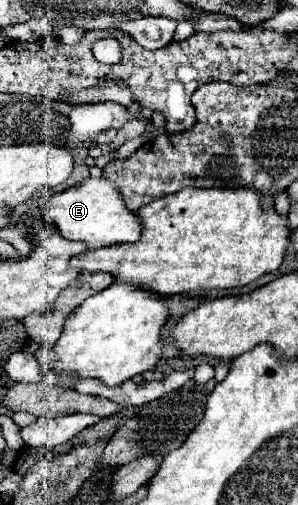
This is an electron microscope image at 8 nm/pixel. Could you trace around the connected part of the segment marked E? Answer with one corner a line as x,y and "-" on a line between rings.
86,178
84,182
54,194
50,198
50,208
46,210
42,200
42,212
52,218
64,238
86,242
88,248
100,248
108,244
124,244
136,242
140,238
140,218
136,212
128,210
124,198
112,180
106,178

